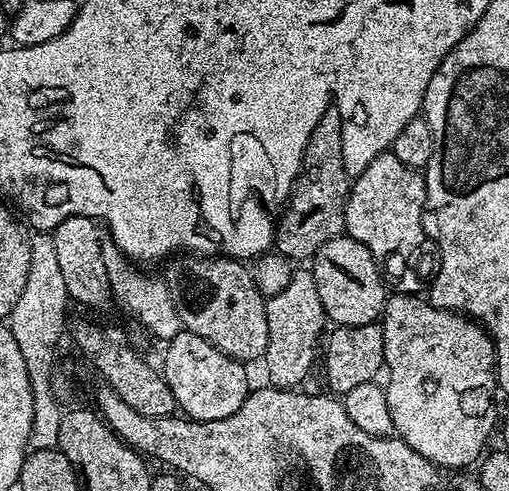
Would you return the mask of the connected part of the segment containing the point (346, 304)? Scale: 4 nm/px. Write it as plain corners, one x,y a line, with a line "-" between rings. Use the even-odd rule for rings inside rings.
343,233
324,241
324,245
320,245
314,254
312,270
316,293
320,293
320,305
324,305
324,313
331,324
339,327
368,325
386,310
388,290
382,268
372,253
368,253
368,249
364,249
364,245
350,235

